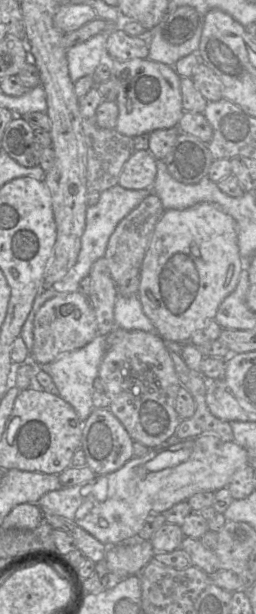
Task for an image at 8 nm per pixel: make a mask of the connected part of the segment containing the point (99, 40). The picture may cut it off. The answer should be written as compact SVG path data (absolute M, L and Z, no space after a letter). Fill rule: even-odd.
M99 33L67 50L69 76L73 83L94 73L107 56L106 43L107 33Z

